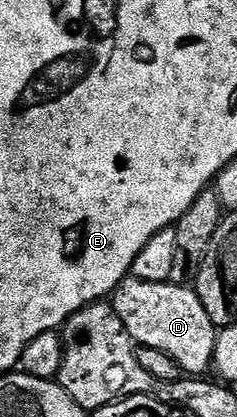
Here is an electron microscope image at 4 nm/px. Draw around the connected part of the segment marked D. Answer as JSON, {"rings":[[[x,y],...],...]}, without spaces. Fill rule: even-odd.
{"rings":[[[128,276],[114,291],[112,305],[126,333],[138,346],[160,348],[160,352],[168,352],[168,356],[172,356],[172,360],[176,360],[176,364],[180,364],[183,372],[190,376],[202,376],[207,373],[206,369],[211,369],[218,330],[208,312],[204,312],[197,289],[176,286],[171,281],[145,282]]]}

